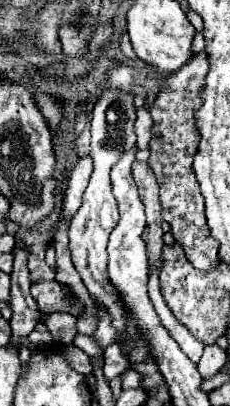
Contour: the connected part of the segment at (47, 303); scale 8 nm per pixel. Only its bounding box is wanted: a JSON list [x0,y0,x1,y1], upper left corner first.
[31,281,85,317]

